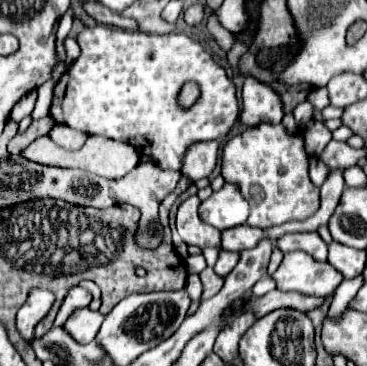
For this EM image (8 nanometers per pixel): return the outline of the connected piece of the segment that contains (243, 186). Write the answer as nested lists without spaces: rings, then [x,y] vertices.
[[[261,123],[257,127],[251,127],[247,131],[235,135],[223,149],[221,175],[227,183],[237,185],[241,195],[249,201],[251,215],[247,219],[247,225],[251,225],[251,227],[267,229],[273,225],[283,225],[287,221],[303,221],[319,209],[319,187],[313,185],[309,179],[309,155],[305,151],[303,135],[289,133],[281,123],[279,125]]]

